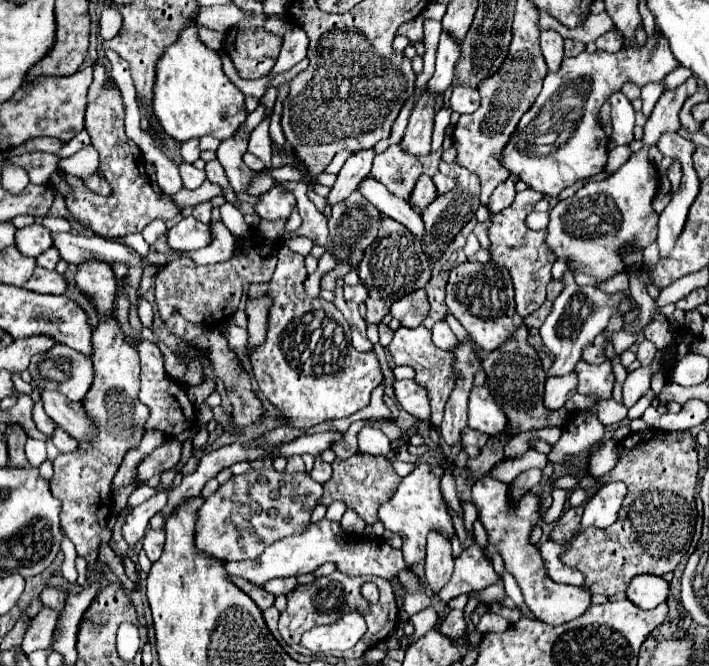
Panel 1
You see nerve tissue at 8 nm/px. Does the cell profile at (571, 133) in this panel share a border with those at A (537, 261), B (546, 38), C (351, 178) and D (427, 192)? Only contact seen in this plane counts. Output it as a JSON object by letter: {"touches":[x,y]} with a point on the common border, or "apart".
{"A":{"touches":[536,190]},"B":{"touches":[559,67]},"C":"apart","D":"apart"}

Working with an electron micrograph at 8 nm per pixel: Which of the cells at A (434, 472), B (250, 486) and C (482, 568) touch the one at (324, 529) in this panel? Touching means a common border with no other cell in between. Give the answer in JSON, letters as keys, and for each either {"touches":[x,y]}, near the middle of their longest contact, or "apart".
{"A":{"touches":[403,557]},"B":{"touches":[268,546]},"C":"apart"}

